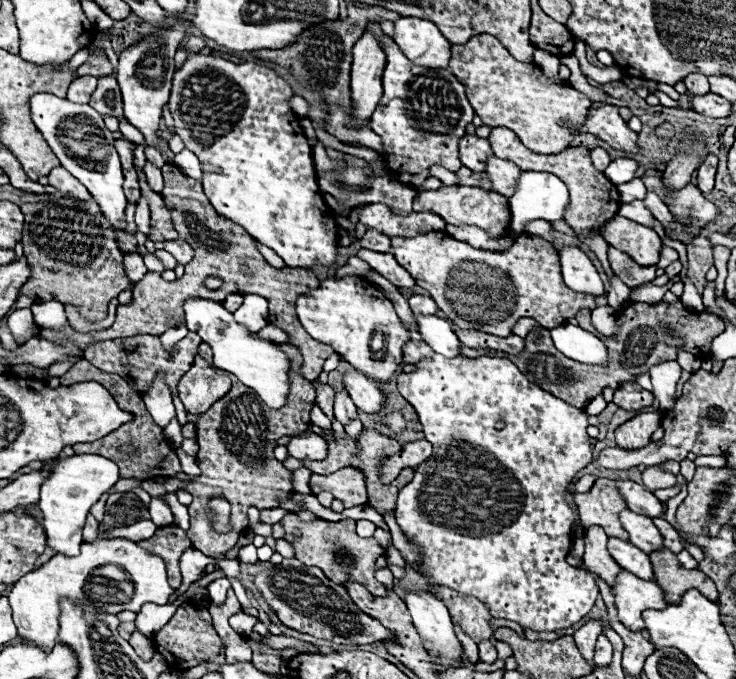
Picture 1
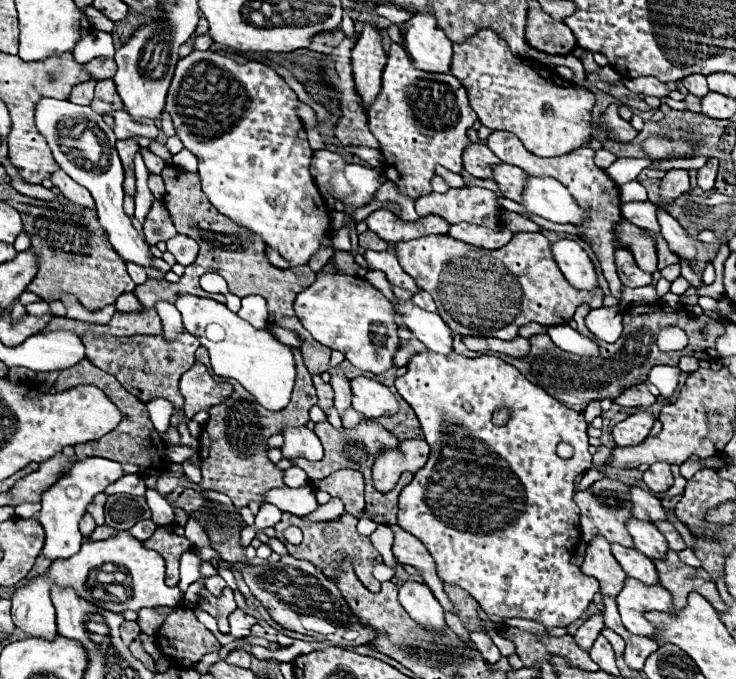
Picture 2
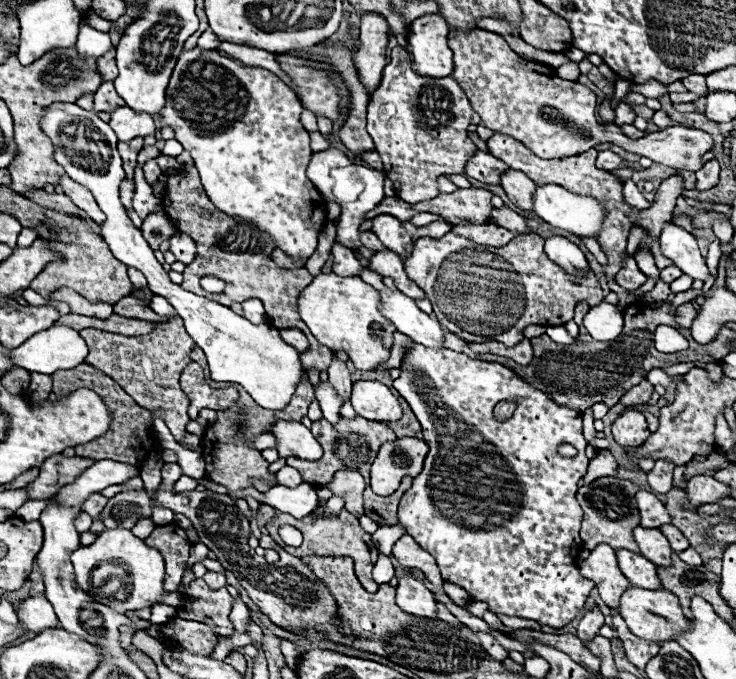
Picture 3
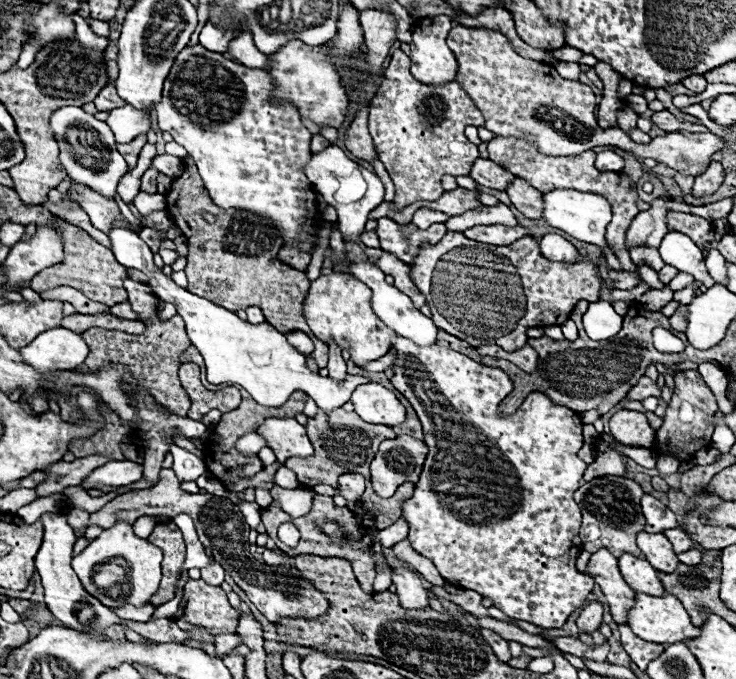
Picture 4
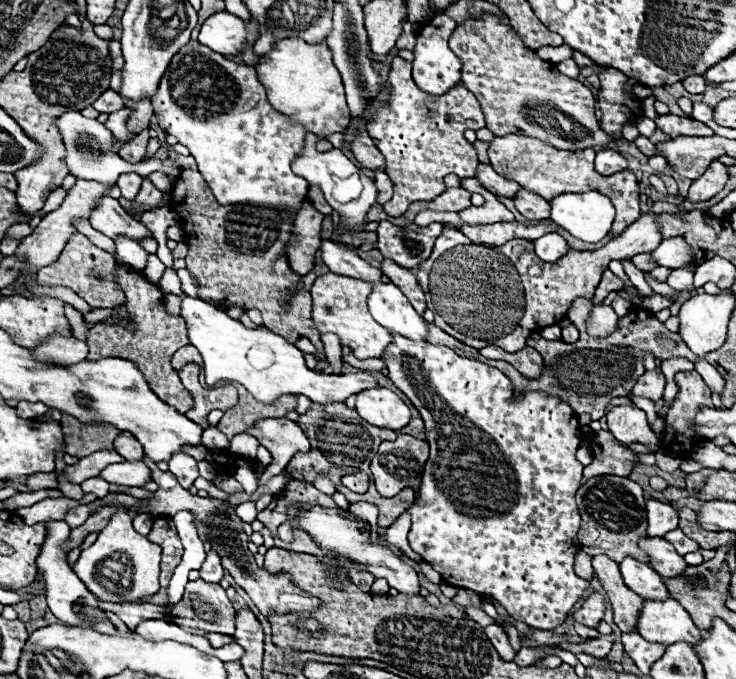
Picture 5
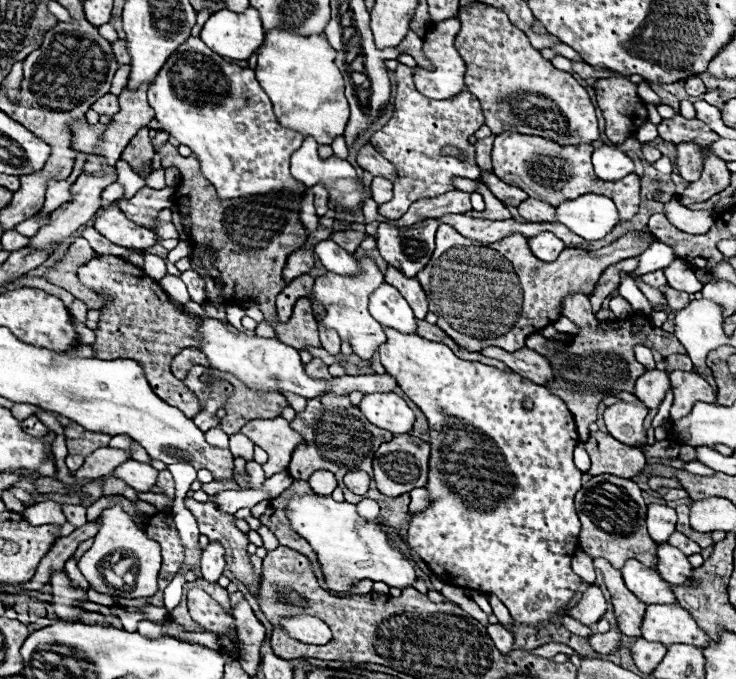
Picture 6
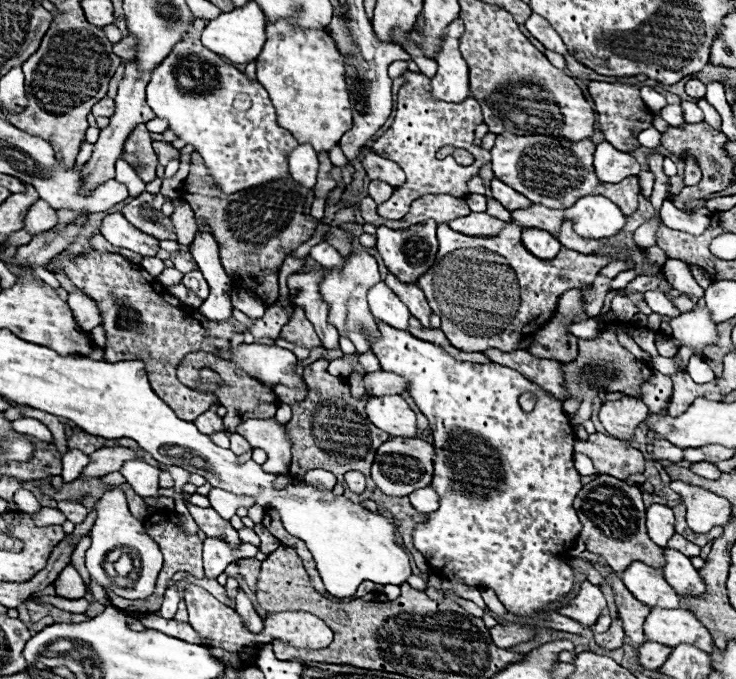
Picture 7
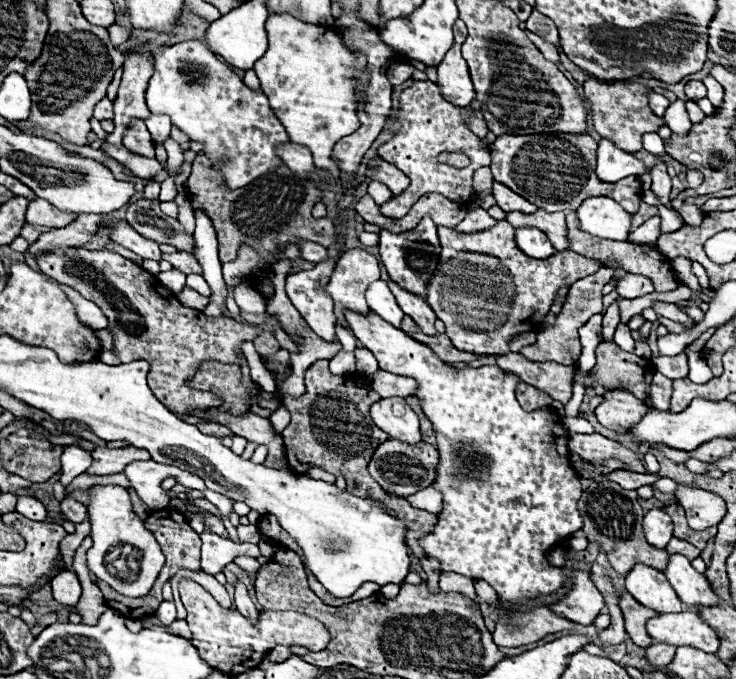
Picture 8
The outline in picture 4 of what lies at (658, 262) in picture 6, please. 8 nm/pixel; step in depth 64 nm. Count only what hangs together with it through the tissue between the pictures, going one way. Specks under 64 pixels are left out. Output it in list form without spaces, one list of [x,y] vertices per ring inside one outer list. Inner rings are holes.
[[[668,232],[658,248],[664,264],[678,268],[680,272],[690,272],[694,278],[702,280],[707,288],[712,287],[715,282],[708,276],[704,266],[704,256],[698,250],[698,246],[682,232]]]

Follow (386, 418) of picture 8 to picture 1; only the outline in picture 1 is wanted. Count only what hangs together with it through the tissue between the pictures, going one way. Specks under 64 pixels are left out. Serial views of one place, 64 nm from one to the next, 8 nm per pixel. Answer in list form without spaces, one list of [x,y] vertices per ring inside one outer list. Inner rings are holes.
[[[348,372],[344,376],[344,386],[354,400],[356,408],[366,414],[378,414],[386,406],[386,396],[380,384],[366,378],[360,372]]]

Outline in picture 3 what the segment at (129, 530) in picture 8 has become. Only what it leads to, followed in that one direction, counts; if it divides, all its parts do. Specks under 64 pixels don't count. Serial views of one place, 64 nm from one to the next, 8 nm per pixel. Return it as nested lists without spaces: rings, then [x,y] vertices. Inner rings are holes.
[[[112,528],[112,530],[104,530],[90,546],[78,548],[72,554],[72,564],[74,564],[74,574],[76,574],[76,582],[82,590],[92,592],[92,584],[90,584],[90,572],[100,564],[100,562],[112,562],[112,560],[122,560],[122,564],[128,566],[128,574],[132,578],[132,594],[128,600],[118,602],[118,600],[100,600],[102,604],[118,610],[118,612],[126,612],[126,610],[142,610],[146,606],[154,606],[154,604],[170,604],[170,606],[178,606],[180,604],[180,594],[166,594],[162,588],[162,580],[164,580],[164,560],[162,554],[152,548],[146,546],[144,540],[136,538],[128,528]]]

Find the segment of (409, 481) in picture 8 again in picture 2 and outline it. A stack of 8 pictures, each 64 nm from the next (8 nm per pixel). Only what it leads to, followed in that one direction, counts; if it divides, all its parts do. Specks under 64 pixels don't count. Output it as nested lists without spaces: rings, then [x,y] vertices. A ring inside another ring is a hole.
[[[402,440],[396,450],[384,450],[372,466],[372,482],[378,492],[396,486],[402,472],[416,474],[428,460],[430,446],[424,440]]]

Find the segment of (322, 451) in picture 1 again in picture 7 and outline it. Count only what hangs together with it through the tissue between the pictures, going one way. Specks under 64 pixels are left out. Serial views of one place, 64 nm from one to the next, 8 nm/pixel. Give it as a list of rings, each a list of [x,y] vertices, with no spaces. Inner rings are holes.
[[[248,418],[240,426],[236,426],[236,432],[244,436],[252,448],[264,448],[268,452],[268,472],[286,472],[290,466],[290,438],[284,432],[284,426],[278,424],[274,418],[262,420],[262,418]]]

